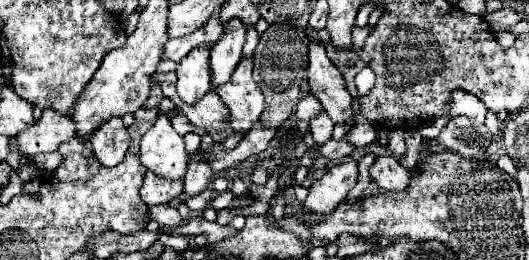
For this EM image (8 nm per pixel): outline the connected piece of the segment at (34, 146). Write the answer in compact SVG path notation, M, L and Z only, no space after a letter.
M46 108L40 122L16 136L16 144L24 158L34 158L40 152L54 152L70 138L74 138L74 122L58 110Z

